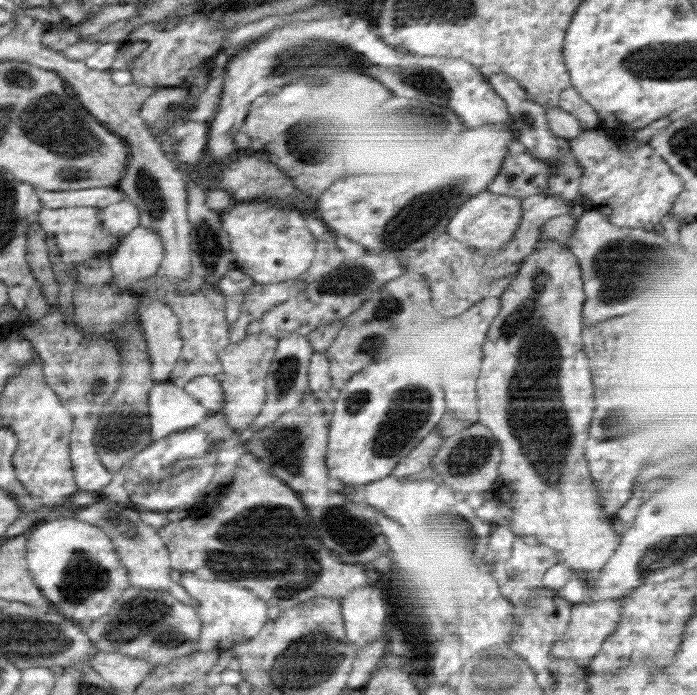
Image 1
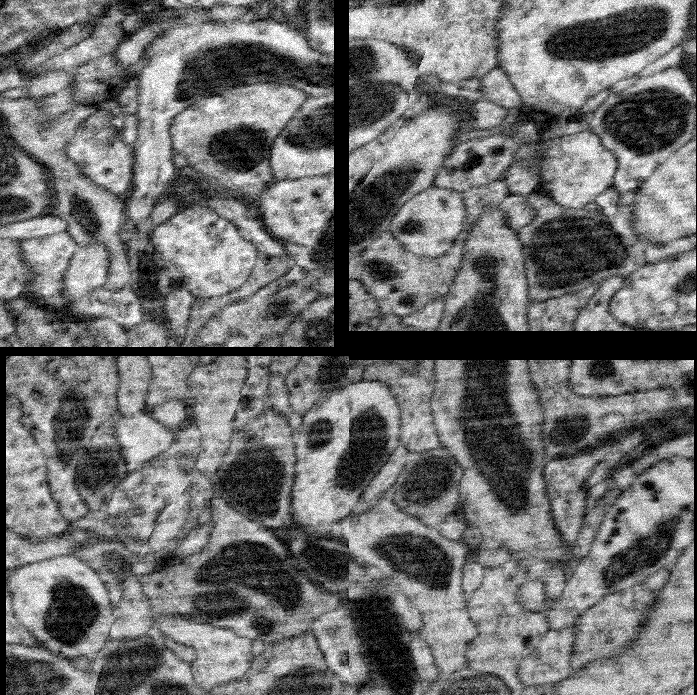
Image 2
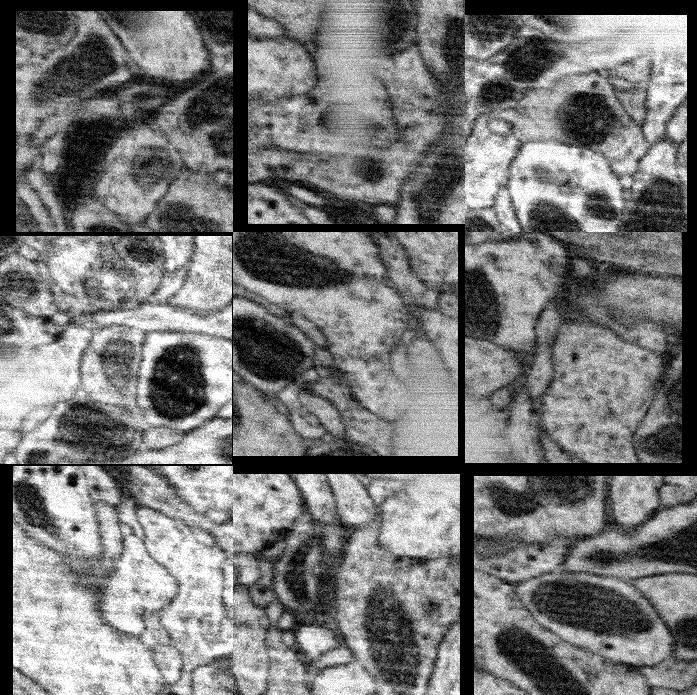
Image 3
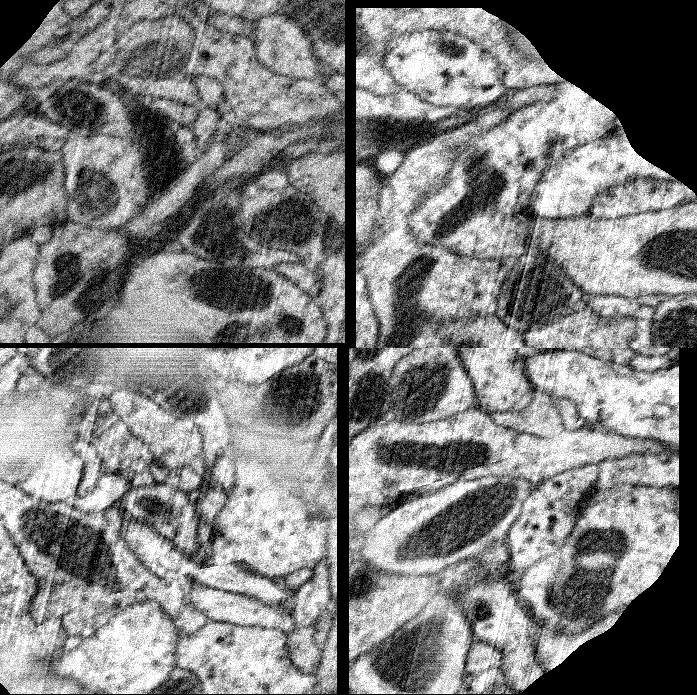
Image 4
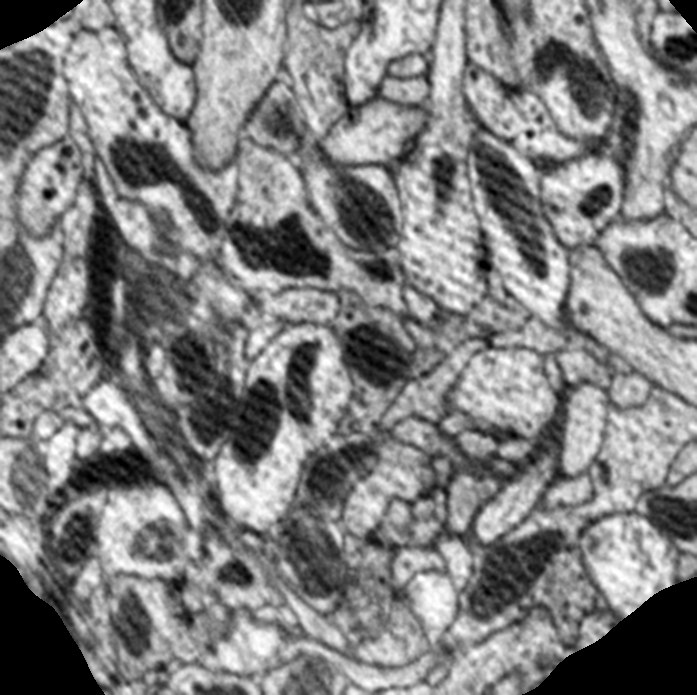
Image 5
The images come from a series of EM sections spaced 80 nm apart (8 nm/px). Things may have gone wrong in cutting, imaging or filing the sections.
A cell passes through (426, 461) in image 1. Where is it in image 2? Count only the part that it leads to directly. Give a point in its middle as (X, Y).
(384, 479)

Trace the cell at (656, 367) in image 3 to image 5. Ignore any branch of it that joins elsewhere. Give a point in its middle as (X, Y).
(539, 563)

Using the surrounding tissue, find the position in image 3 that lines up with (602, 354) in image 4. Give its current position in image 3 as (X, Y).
(333, 368)

